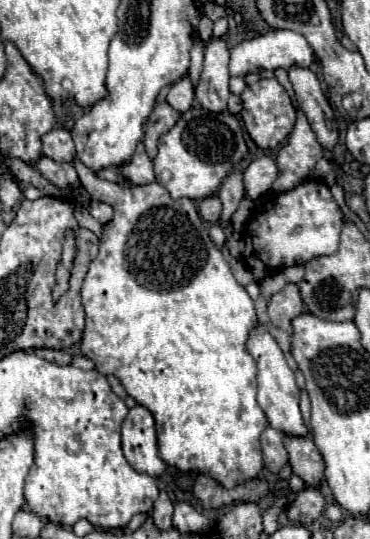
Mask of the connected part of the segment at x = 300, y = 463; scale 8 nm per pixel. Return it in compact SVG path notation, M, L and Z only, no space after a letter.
M285 437L285 449L289 453L289 465L307 487L319 487L323 481L325 463L311 437Z

